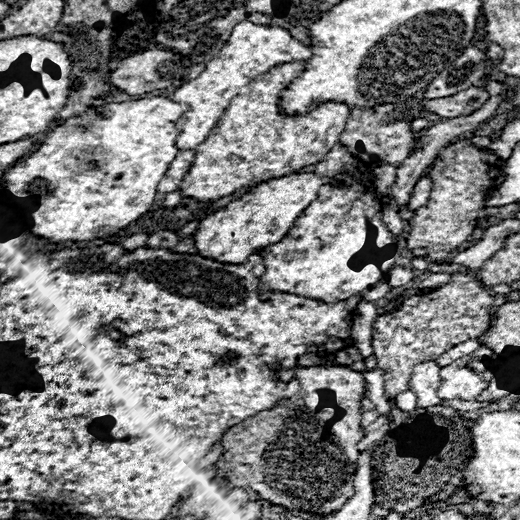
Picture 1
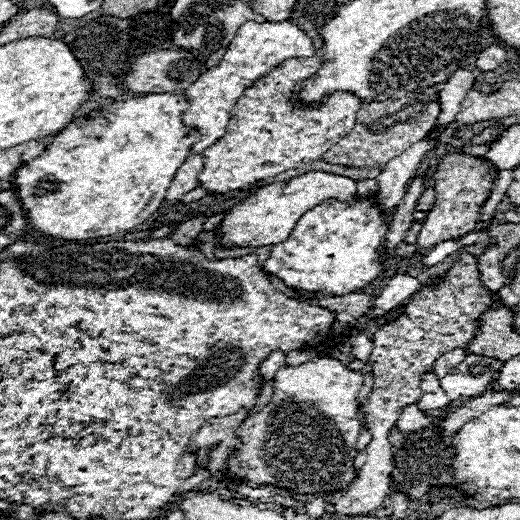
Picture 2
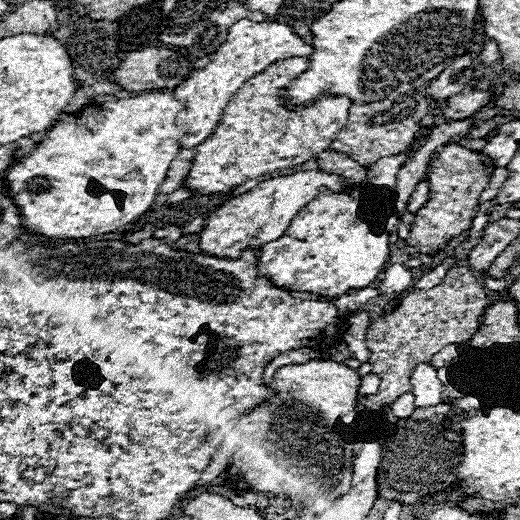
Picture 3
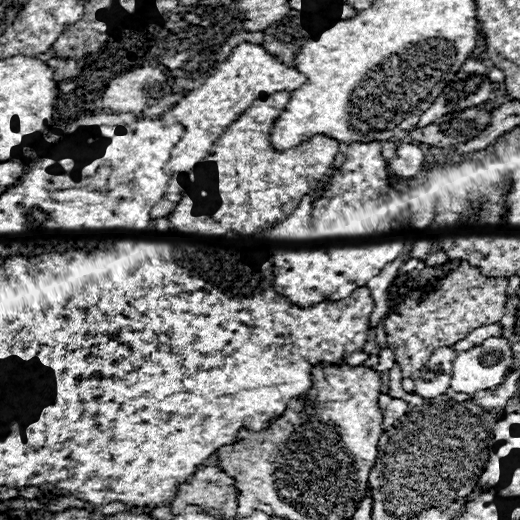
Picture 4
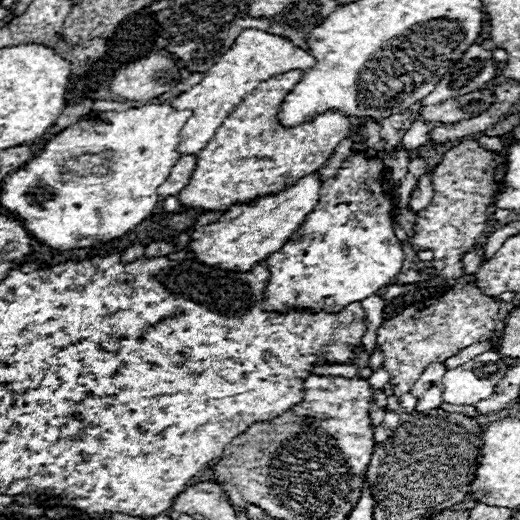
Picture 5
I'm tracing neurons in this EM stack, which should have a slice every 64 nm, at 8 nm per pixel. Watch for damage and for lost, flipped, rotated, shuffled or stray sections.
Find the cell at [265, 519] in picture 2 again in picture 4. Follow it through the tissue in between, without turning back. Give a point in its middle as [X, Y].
[211, 486]

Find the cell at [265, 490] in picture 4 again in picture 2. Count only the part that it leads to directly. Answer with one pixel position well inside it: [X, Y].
[305, 440]

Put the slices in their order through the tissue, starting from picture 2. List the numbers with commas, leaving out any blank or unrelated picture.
2, 3, 1, 5, 4

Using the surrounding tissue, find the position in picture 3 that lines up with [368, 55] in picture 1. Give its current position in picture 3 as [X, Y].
[366, 55]

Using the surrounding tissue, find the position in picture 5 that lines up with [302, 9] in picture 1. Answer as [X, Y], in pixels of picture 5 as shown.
[306, 13]

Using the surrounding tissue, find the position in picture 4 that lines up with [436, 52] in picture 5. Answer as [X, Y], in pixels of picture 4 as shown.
[431, 71]

